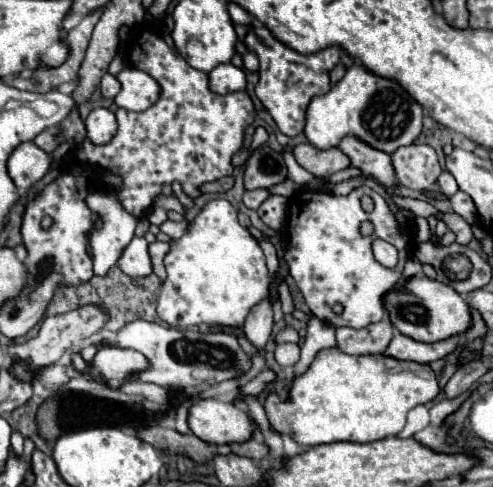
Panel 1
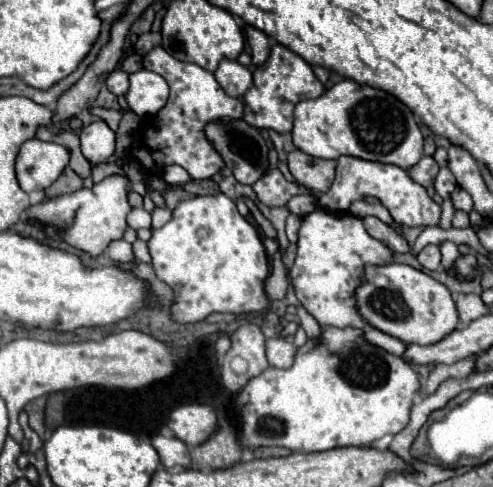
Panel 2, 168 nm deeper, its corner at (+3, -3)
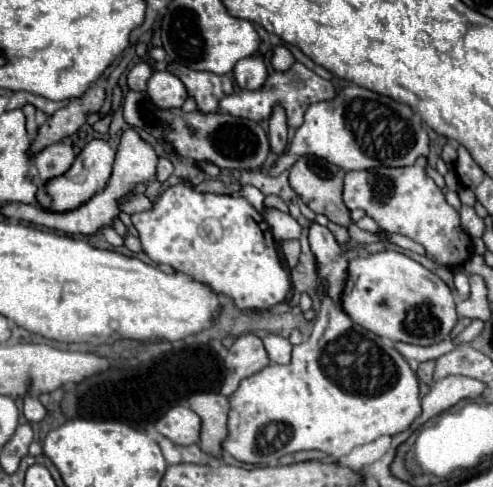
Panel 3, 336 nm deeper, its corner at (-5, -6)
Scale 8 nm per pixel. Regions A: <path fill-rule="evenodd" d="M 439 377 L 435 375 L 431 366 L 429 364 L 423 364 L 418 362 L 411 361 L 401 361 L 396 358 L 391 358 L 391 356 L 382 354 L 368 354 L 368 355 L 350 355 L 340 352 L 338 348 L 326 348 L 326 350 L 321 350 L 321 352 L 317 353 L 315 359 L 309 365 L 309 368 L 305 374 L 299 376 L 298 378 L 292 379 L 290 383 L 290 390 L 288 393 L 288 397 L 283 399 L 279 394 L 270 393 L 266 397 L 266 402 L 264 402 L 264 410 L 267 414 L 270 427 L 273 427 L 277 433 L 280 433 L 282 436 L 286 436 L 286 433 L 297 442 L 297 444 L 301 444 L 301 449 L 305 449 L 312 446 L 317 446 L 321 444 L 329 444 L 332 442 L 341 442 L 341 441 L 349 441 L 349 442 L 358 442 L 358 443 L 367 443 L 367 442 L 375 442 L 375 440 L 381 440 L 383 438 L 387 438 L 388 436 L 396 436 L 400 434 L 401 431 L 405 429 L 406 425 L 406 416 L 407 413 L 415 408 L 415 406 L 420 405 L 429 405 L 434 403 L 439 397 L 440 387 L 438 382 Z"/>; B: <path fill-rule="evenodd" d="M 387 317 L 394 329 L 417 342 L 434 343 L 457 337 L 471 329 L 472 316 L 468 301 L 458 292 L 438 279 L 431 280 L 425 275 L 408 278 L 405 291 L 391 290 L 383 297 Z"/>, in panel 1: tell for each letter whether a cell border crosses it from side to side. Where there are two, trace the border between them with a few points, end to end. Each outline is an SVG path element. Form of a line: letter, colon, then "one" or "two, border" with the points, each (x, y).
A: one
B: one

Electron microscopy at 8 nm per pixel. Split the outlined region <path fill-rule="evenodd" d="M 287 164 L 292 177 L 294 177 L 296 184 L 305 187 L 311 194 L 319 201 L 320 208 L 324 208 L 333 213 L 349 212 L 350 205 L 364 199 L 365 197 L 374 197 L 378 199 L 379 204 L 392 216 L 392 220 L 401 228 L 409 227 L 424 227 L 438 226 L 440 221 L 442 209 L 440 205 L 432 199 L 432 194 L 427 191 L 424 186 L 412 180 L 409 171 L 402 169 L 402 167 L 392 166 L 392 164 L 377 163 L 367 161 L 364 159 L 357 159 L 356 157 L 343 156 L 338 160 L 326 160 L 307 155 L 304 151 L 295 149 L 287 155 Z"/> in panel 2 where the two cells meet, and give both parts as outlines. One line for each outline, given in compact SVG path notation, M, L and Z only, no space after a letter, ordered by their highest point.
M298 149L287 157L288 169L296 184L311 191L315 197L328 192L335 179L336 161L312 157Z
M343 156L336 160L335 179L328 192L316 198L320 208L333 213L349 212L350 205L364 199L374 197L392 216L392 220L401 228L438 226L442 209L432 199L432 194L424 186L412 180L409 171L392 164L377 163L356 157Z

